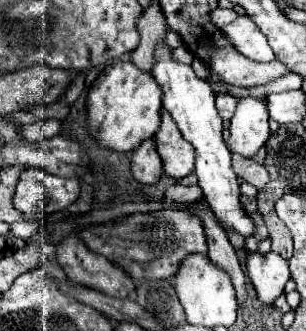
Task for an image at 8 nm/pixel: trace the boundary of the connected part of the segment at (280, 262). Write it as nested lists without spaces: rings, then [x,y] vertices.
[[[255,251],[247,255],[245,265],[259,301],[265,305],[273,305],[275,299],[283,293],[283,287],[289,279],[287,261],[273,251],[269,251],[267,255]]]

